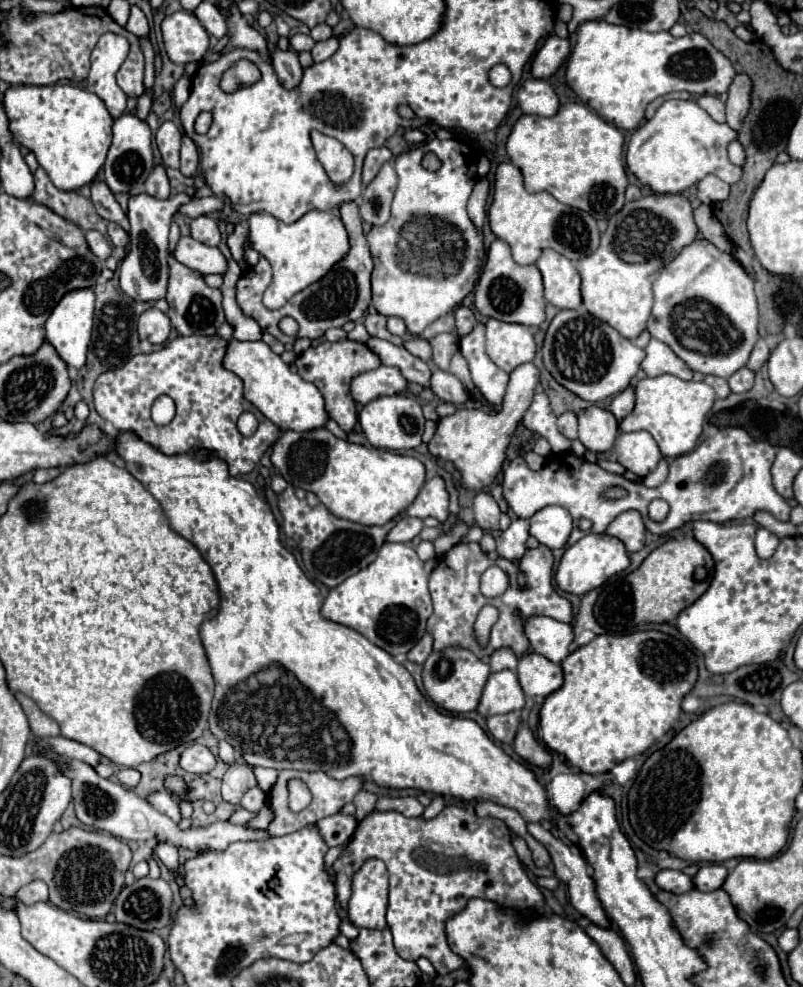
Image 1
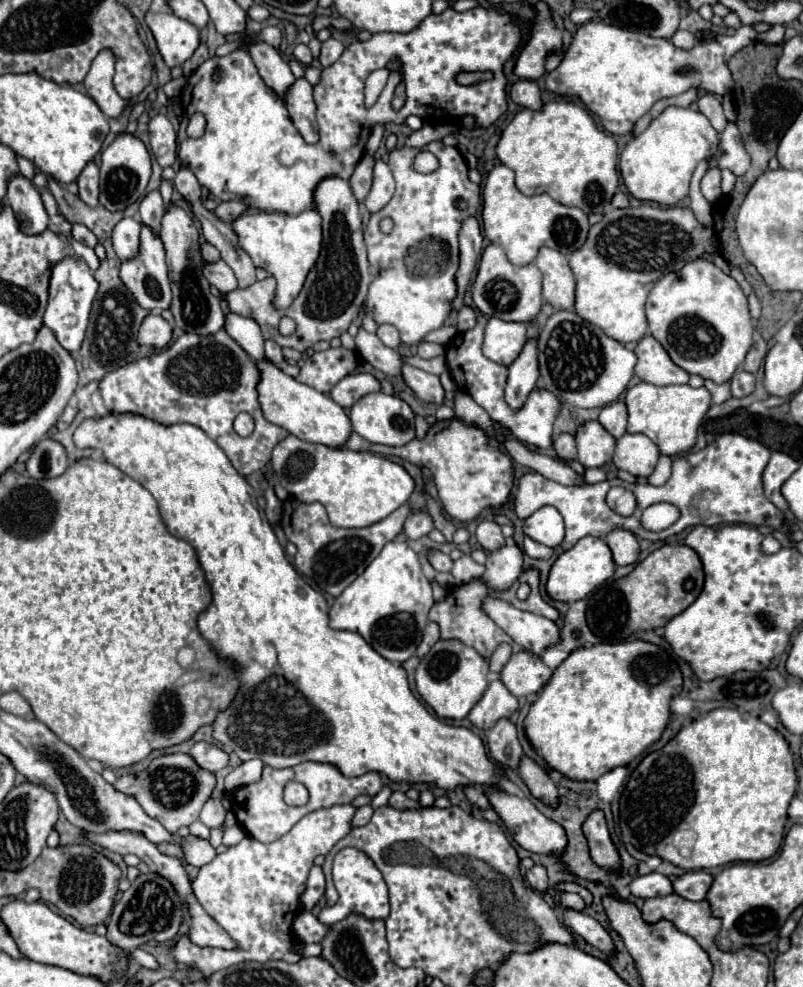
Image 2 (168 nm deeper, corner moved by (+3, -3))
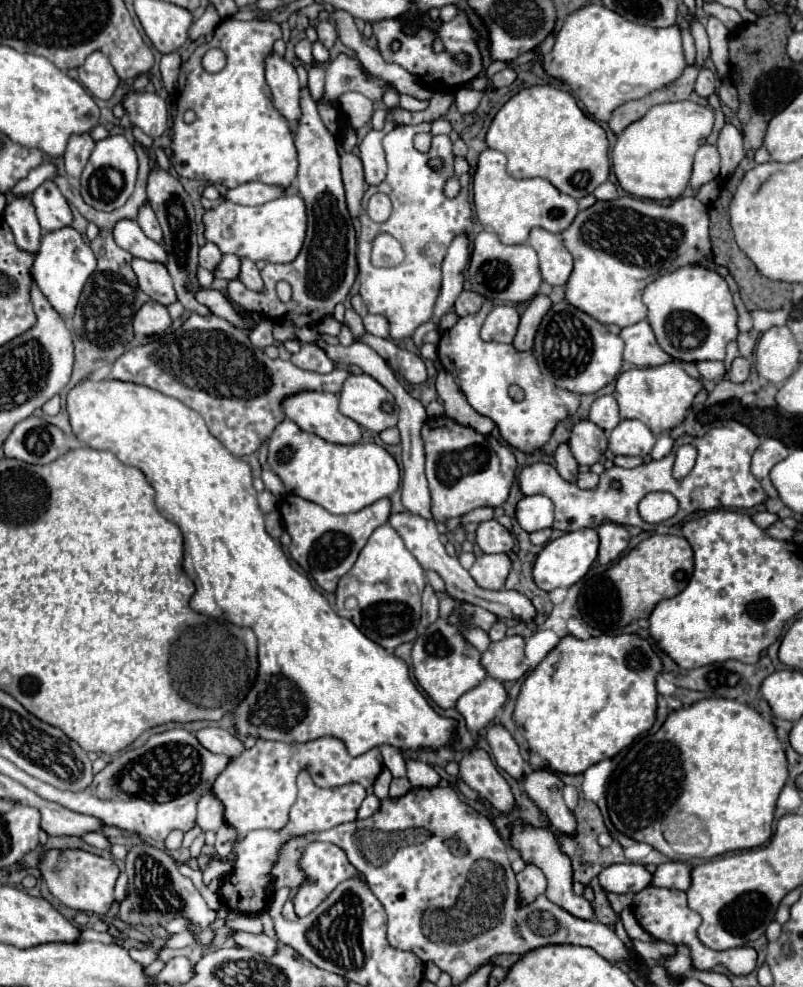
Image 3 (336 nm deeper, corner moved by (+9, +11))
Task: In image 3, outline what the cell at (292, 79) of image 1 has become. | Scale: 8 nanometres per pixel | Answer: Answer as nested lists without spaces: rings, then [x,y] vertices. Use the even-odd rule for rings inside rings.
[[[301,88],[301,118],[295,124],[293,136],[299,152],[299,174],[297,174],[297,192],[307,204],[307,238],[299,252],[299,256],[291,264],[267,264],[261,270],[263,290],[249,290],[239,278],[231,280],[229,300],[237,306],[257,312],[269,320],[283,318],[295,328],[317,326],[319,320],[327,314],[333,316],[333,310],[339,302],[345,302],[349,290],[357,278],[357,238],[351,214],[345,202],[345,188],[339,170],[339,152],[337,140],[325,128],[319,118],[317,104],[313,102],[309,88]],[[277,282],[289,282],[293,288],[293,296],[287,304],[277,298],[275,286]]]

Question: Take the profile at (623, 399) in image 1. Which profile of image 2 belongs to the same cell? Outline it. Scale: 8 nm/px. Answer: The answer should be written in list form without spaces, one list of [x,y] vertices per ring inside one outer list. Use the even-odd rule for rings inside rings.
[[[613,402],[609,406],[605,406],[599,414],[599,424],[613,436],[613,438],[621,438],[625,434],[627,428],[627,406],[625,402]]]

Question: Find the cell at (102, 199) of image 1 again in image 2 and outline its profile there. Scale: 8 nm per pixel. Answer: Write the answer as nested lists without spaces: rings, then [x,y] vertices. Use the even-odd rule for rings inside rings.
[[[89,162],[83,172],[77,178],[79,186],[79,198],[89,206],[99,206],[99,166],[95,162]]]

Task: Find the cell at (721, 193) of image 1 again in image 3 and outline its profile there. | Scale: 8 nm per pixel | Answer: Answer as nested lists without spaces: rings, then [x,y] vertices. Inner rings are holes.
[[[701,146],[695,154],[693,174],[691,174],[691,188],[697,190],[701,184],[711,182],[719,176],[719,152],[715,146]]]

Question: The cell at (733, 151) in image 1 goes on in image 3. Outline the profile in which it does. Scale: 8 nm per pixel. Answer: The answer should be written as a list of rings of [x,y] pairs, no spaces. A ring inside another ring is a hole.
[[[725,122],[723,130],[719,132],[719,138],[717,138],[715,146],[717,146],[719,154],[721,154],[721,176],[725,178],[725,176],[733,174],[733,170],[737,168],[737,164],[745,156],[743,154],[741,132],[731,122]]]

